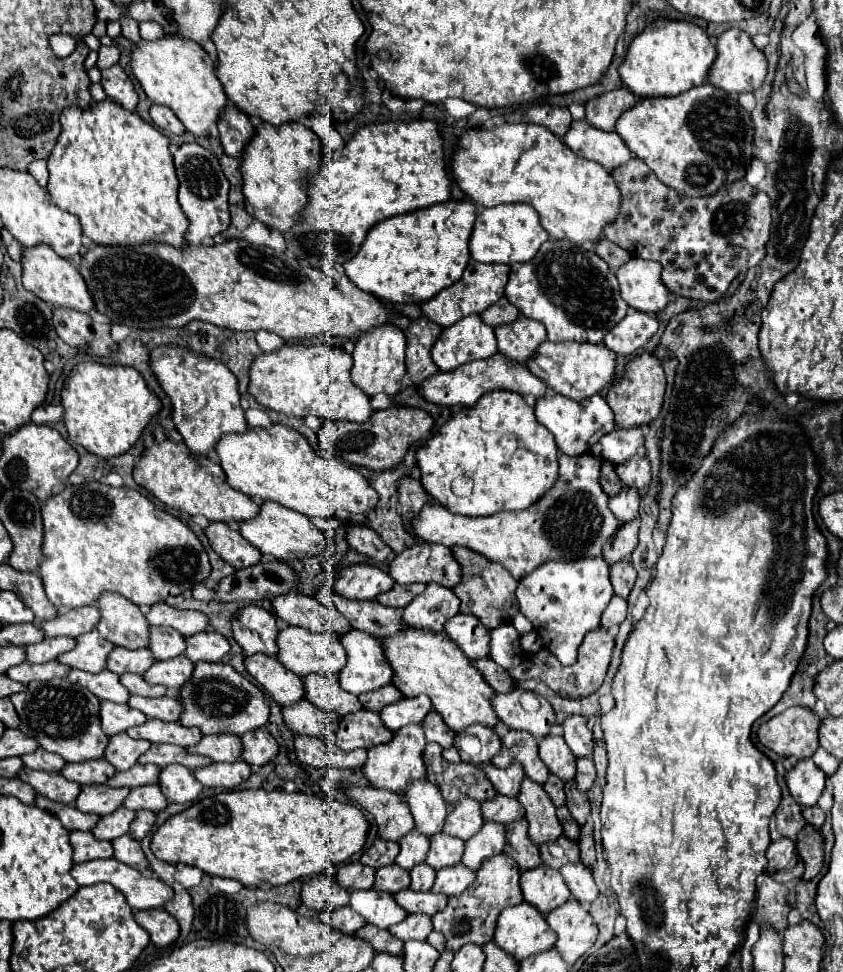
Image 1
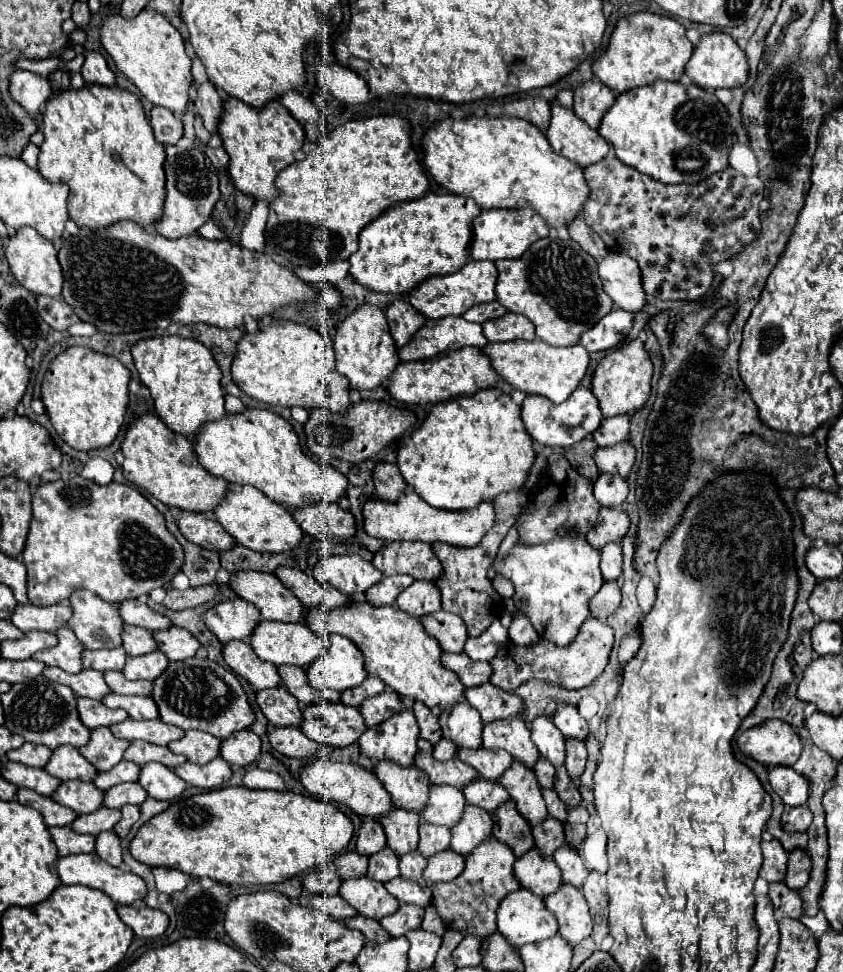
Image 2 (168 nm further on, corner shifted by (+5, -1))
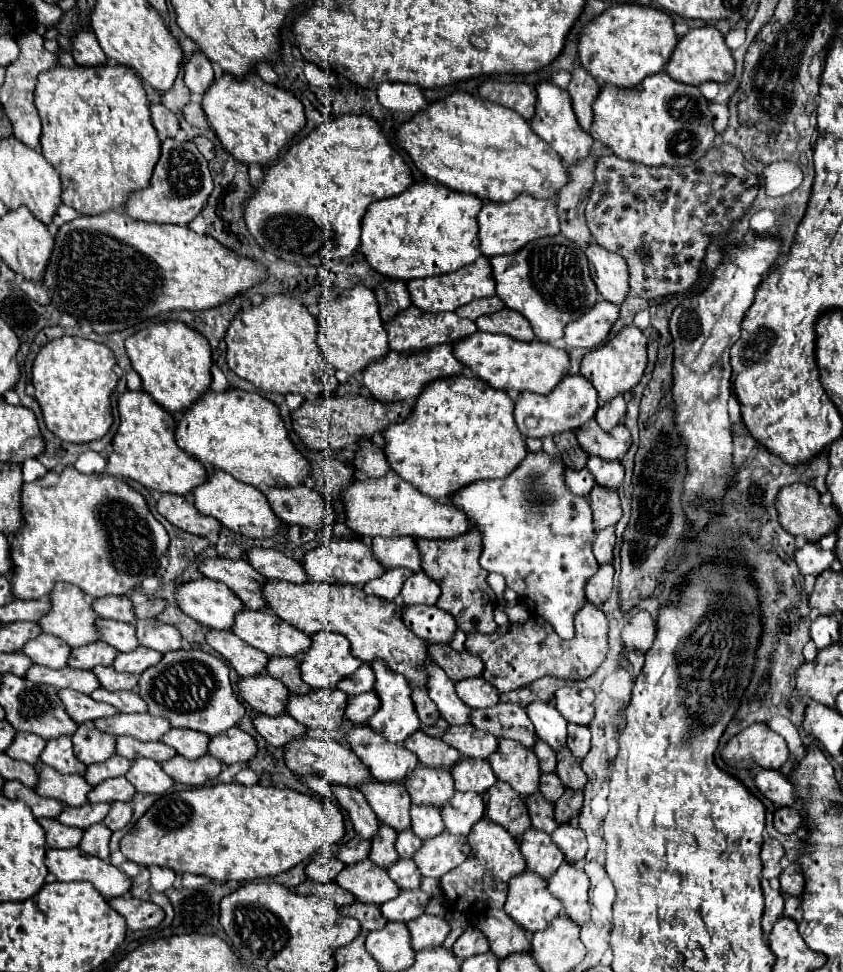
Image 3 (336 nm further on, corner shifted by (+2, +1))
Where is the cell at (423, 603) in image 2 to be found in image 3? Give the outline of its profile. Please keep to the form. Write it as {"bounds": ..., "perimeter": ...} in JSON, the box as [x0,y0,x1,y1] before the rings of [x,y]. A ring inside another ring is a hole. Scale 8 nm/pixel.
{"bounds":[402,571,438,605],"perimeter":[[[424,571],[414,573],[402,587],[402,599],[406,605],[436,605],[438,595],[438,583],[434,583]]]}

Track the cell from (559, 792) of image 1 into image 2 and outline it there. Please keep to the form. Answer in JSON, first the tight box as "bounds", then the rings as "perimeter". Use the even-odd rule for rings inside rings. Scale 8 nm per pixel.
{"bounds":[533,757,555,789],"perimeter":[[[539,757],[539,759],[537,759],[533,771],[535,771],[535,777],[537,777],[537,781],[539,781],[539,785],[541,785],[543,789],[551,789],[551,787],[553,787],[555,767],[553,767],[545,757]]]}

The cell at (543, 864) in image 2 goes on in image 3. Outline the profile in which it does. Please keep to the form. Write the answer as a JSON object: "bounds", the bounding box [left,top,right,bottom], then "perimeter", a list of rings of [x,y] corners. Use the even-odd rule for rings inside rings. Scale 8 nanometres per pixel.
{"bounds":[520,829,564,881],"perimeter":[[[530,829],[520,837],[520,853],[526,859],[526,867],[546,881],[558,871],[564,861],[562,851],[554,845],[550,835],[538,829]]]}

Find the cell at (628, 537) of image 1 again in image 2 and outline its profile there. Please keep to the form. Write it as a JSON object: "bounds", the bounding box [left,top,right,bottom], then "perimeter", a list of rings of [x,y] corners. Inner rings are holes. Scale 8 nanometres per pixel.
{"bounds":[587,507,629,549],"perimeter":[[[601,507],[597,525],[587,533],[587,541],[595,549],[603,549],[607,541],[621,543],[629,529],[629,517],[621,507]]]}

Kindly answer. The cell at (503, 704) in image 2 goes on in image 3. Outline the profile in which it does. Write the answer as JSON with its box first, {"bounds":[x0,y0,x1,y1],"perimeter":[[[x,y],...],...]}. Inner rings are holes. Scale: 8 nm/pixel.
{"bounds":[456,677,500,709],"perimeter":[[[484,677],[464,679],[464,681],[456,683],[456,693],[472,709],[494,707],[500,701],[498,689],[494,685],[490,685],[490,683],[486,683]]]}

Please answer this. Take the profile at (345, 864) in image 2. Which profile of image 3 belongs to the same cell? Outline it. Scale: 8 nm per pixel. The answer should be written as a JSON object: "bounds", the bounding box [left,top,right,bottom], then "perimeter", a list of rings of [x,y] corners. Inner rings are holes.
{"bounds":[338,837,370,865],"perimeter":[[[354,837],[350,843],[346,843],[338,851],[338,859],[342,859],[344,865],[354,865],[354,863],[360,863],[360,861],[368,859],[368,853],[370,853],[370,841]]]}

